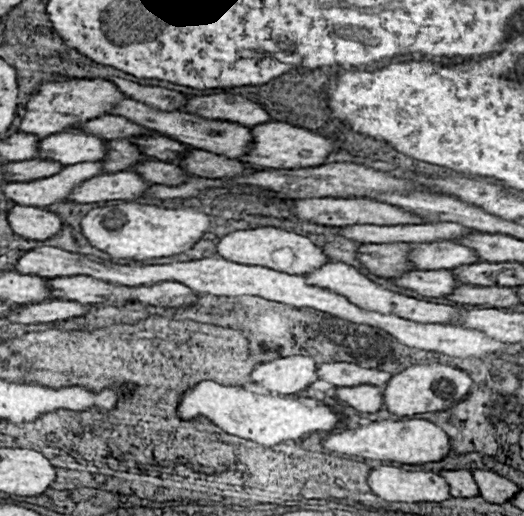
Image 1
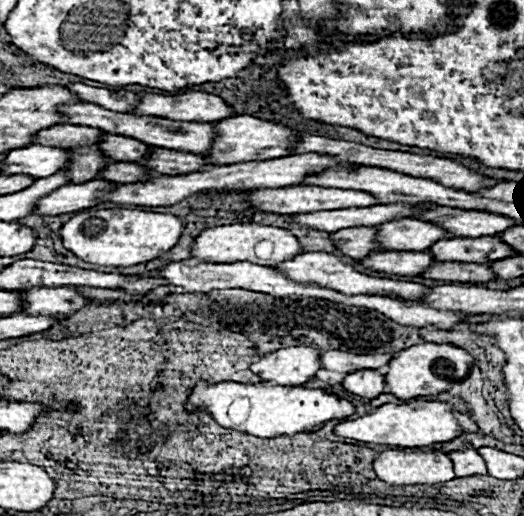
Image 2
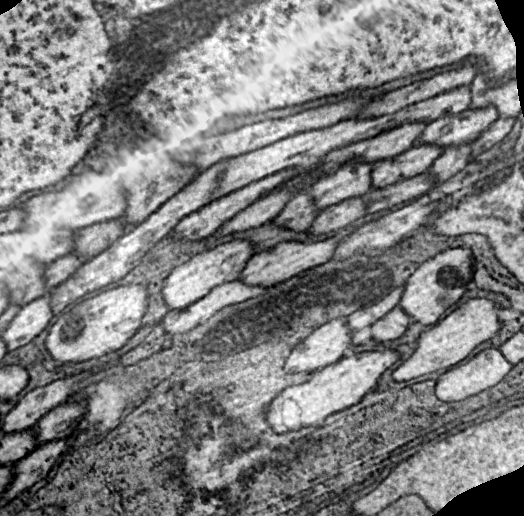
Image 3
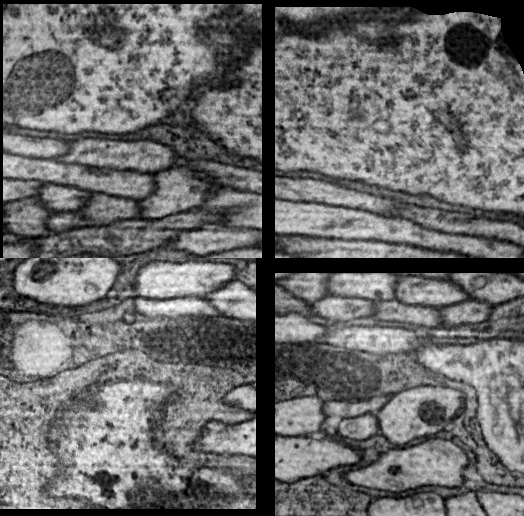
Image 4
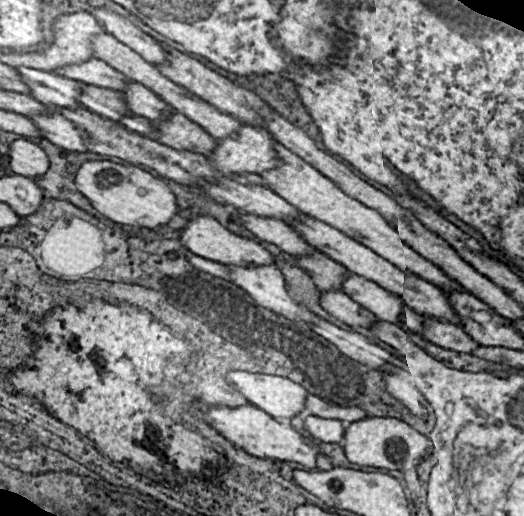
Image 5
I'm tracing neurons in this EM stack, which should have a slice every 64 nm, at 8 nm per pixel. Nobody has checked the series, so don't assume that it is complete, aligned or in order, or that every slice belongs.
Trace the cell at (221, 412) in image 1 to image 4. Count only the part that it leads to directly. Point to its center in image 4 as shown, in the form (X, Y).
(287, 460)

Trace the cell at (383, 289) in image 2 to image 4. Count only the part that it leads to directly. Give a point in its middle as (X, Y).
(236, 300)

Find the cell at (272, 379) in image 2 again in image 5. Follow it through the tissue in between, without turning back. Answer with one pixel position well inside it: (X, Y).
(280, 397)

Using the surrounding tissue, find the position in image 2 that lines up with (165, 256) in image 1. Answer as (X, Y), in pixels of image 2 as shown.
(151, 259)

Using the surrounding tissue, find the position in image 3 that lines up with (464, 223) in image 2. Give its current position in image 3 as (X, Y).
(395, 140)

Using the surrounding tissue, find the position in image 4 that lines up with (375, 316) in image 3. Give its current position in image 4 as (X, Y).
(345, 413)

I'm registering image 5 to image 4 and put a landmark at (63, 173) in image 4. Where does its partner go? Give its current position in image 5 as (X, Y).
(168, 86)

